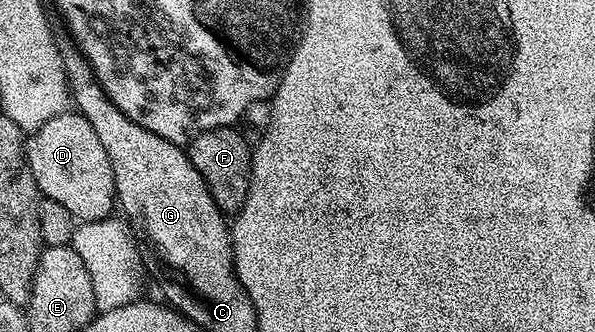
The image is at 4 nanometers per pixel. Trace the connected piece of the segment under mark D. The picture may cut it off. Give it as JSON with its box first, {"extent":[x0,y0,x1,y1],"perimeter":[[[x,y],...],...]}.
{"extent":[25,112,117,223],"perimeter":[[[66,112],[32,131],[25,144],[25,159],[42,195],[55,200],[55,204],[63,204],[78,223],[98,222],[114,213],[117,189],[111,160],[107,160],[107,152],[99,136],[95,136],[95,128],[87,124],[83,115]]]}

